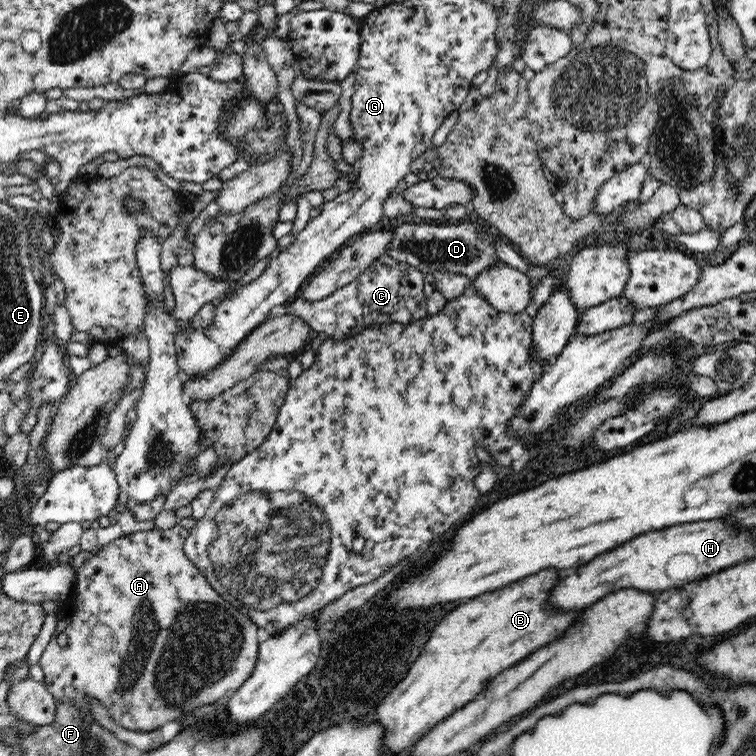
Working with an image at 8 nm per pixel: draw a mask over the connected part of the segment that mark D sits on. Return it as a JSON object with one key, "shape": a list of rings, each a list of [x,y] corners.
{"shape":[[[412,219],[396,220],[391,228],[392,238],[386,246],[384,254],[398,262],[408,263],[420,270],[422,274],[430,274],[437,270],[459,272],[474,279],[484,268],[492,266],[499,260],[488,237],[481,239],[476,236],[476,230],[487,233],[482,226],[472,223],[455,225],[433,225],[420,223]]]}

